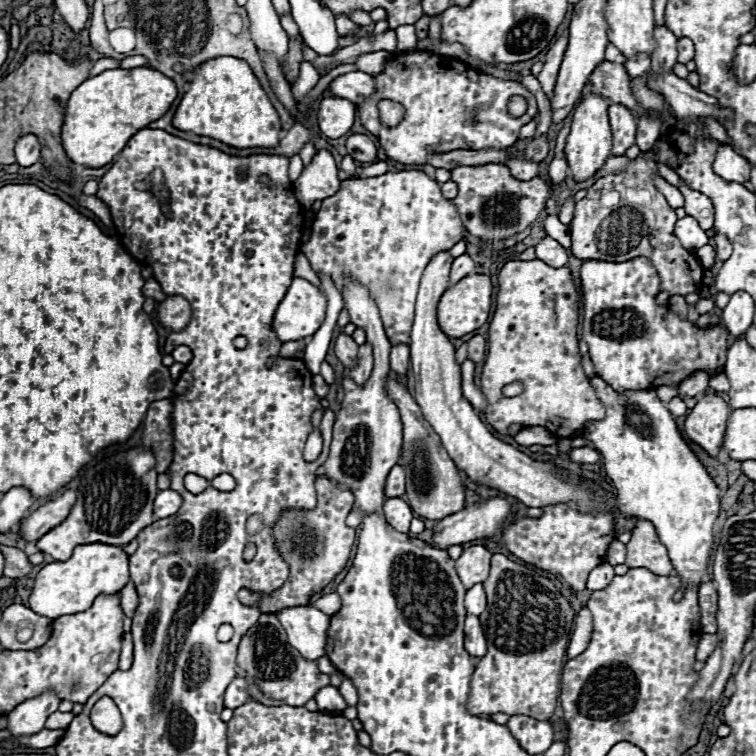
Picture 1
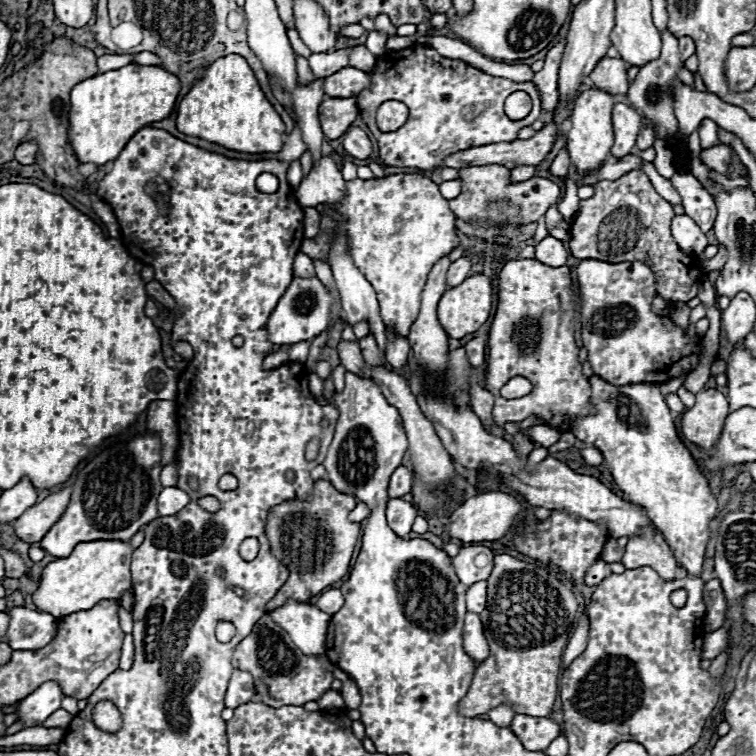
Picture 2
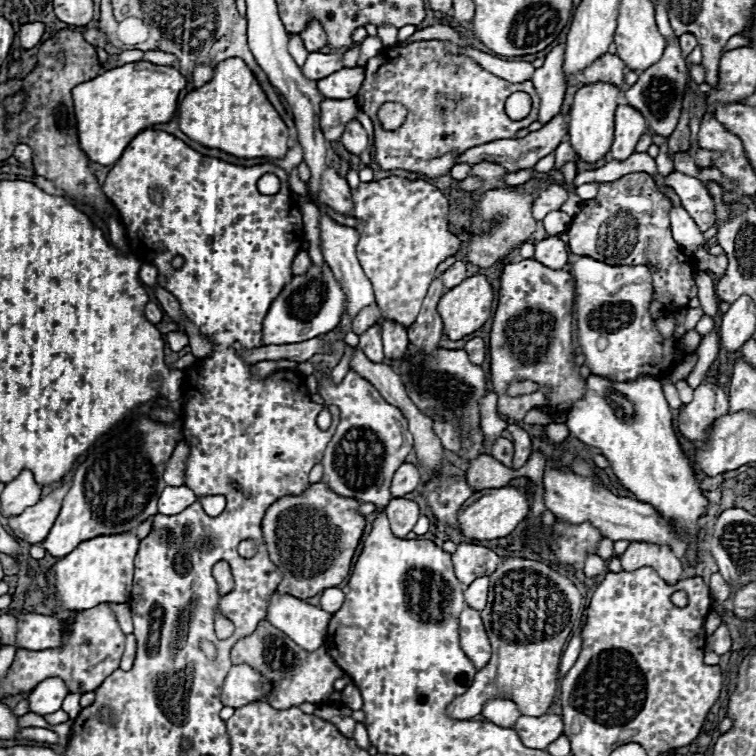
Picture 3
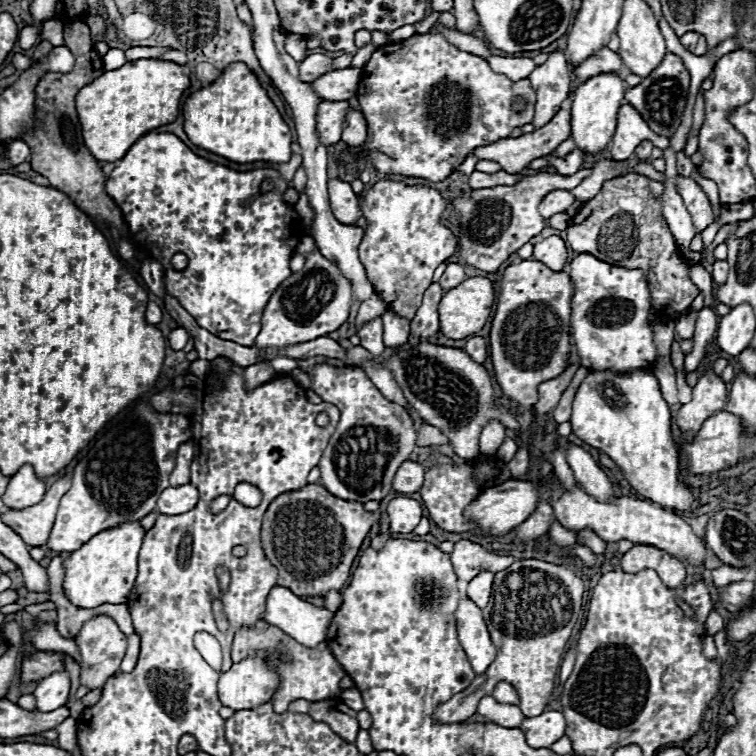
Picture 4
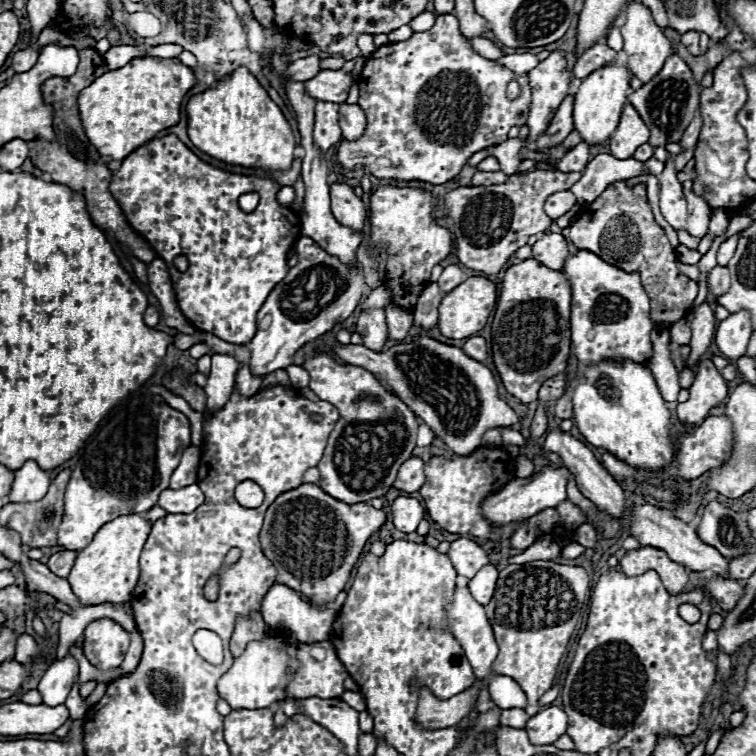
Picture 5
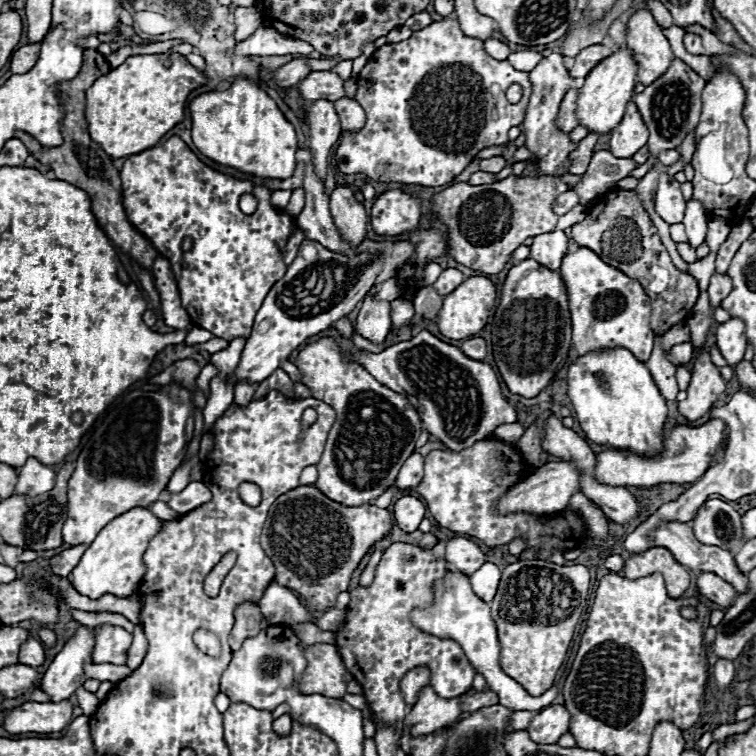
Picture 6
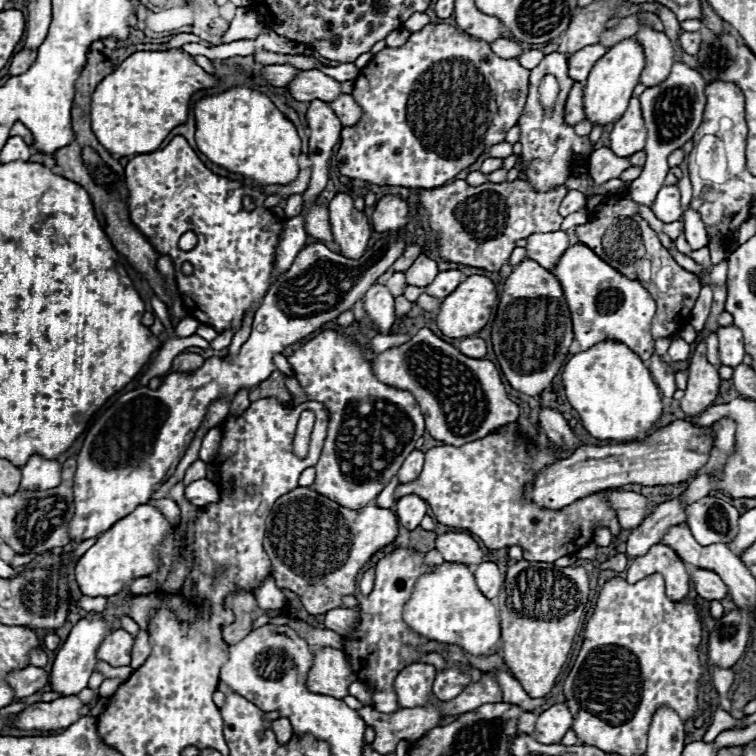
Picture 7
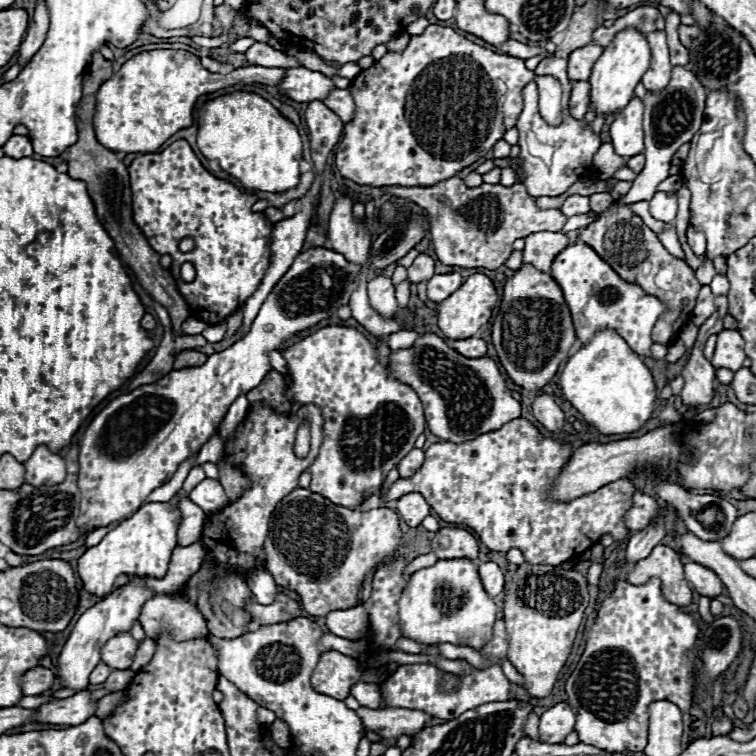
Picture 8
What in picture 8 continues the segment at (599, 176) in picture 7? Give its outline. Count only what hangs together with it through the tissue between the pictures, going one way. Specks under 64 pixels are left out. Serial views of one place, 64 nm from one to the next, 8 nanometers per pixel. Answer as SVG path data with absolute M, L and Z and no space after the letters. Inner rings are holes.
M602 144L600 150L594 154L594 176L598 180L610 180L620 166L626 166L626 160L622 160L614 150L612 144Z

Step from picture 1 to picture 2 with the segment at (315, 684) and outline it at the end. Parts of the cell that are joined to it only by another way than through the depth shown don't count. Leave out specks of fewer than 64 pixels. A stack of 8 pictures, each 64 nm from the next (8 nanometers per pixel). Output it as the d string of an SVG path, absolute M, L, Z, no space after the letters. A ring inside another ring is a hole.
M268 614L262 616L254 630L236 646L232 664L234 668L250 672L254 680L264 686L266 696L262 696L262 702L272 708L304 706L310 700L318 700L326 690L330 690L330 684L334 680L332 672L324 672L318 658L304 656L294 646L290 636Z

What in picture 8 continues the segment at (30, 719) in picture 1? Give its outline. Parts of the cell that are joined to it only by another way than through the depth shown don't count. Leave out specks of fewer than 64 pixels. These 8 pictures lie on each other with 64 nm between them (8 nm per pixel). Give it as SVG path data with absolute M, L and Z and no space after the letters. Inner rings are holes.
M126 584L120 586L118 590L114 590L110 596L102 598L102 602L94 604L92 608L88 608L76 622L74 630L70 632L70 640L66 640L60 656L58 656L58 674L56 680L60 682L62 688L70 688L70 690L86 690L88 688L88 676L90 672L100 664L100 648L106 644L108 638L120 634L120 632L128 632L132 624L138 622L138 614L142 604L152 598L154 592L136 586L136 584Z

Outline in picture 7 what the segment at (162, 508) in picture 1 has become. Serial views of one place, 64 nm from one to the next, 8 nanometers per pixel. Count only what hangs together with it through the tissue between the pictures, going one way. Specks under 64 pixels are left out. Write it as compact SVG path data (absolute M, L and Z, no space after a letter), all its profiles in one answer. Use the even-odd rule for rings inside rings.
M204 478L204 480L196 480L196 482L188 484L186 492L184 492L184 498L190 504L194 504L194 506L204 508L204 506L208 506L212 502L218 502L220 492L218 492L218 488L216 488L214 482L210 482L210 480Z

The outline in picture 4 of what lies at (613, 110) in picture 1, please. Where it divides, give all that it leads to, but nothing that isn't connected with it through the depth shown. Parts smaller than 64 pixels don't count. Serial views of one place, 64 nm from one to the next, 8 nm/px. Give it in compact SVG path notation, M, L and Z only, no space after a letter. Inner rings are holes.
M630 104L620 106L616 134L610 144L612 160L628 160L634 154L634 148L642 140L652 140L654 146L658 146L662 150L668 146L668 138L654 136L654 132L650 132L650 128L642 120L642 116Z

